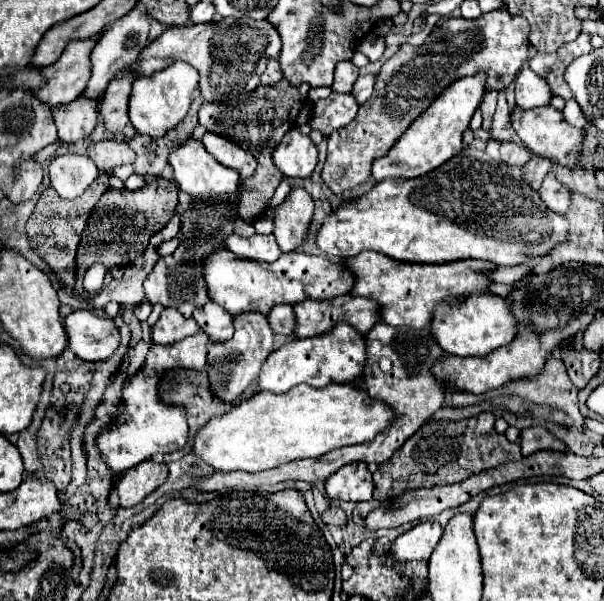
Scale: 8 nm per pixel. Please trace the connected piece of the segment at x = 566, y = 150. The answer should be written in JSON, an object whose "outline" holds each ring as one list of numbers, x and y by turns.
{"outline":[[540,106,540,108,530,108,530,110,522,110,522,108,514,108,512,116,510,116,510,124,516,130,516,134,520,136,520,140,538,156,548,156,550,160,556,160,558,164,564,166,572,166,578,160,578,150,582,146,582,130,572,128,562,112,558,112,552,106]]}

